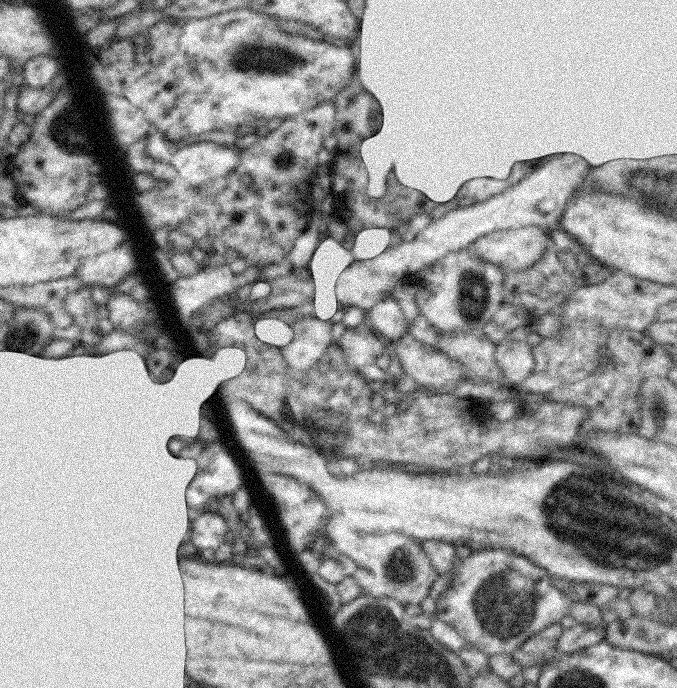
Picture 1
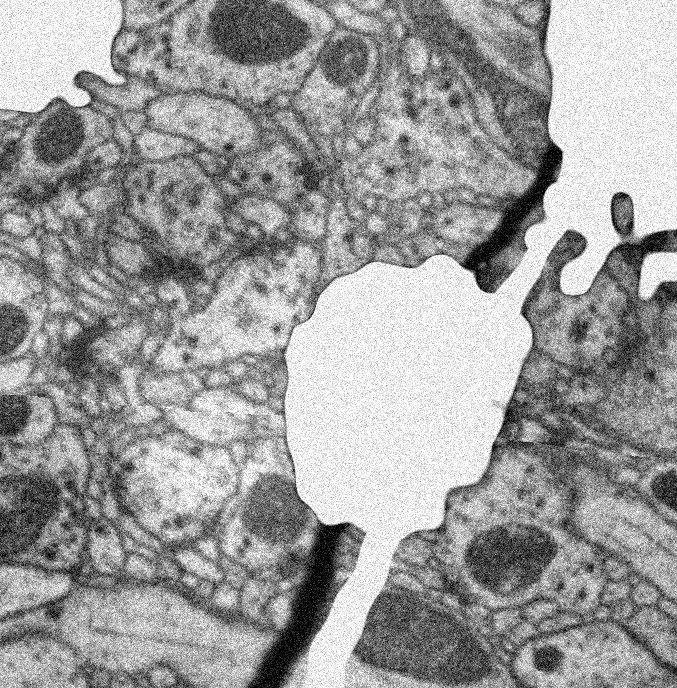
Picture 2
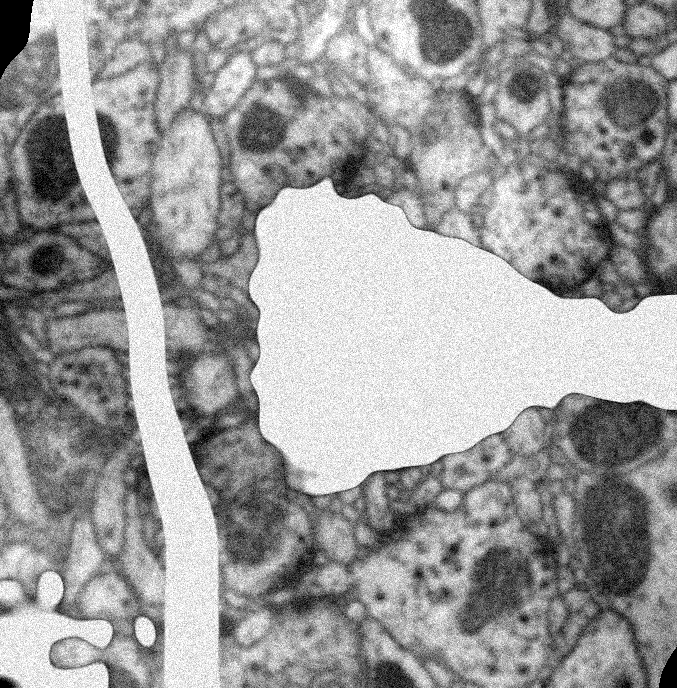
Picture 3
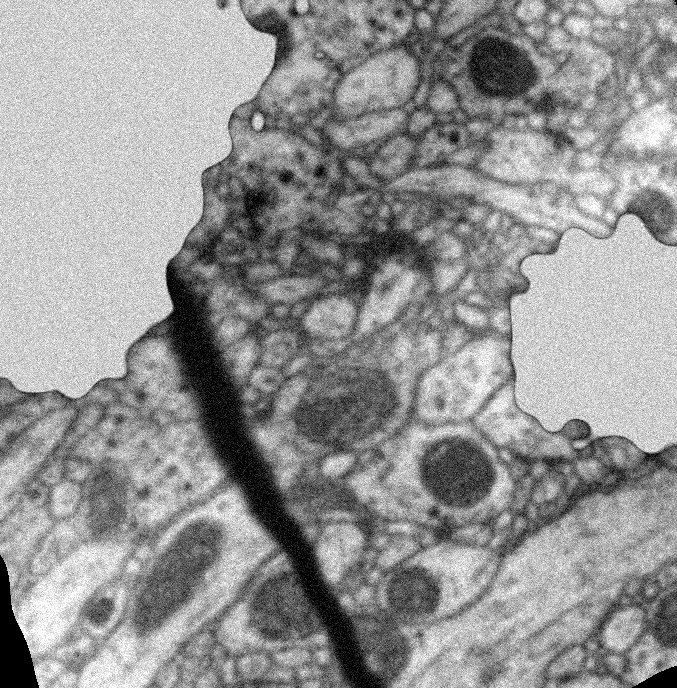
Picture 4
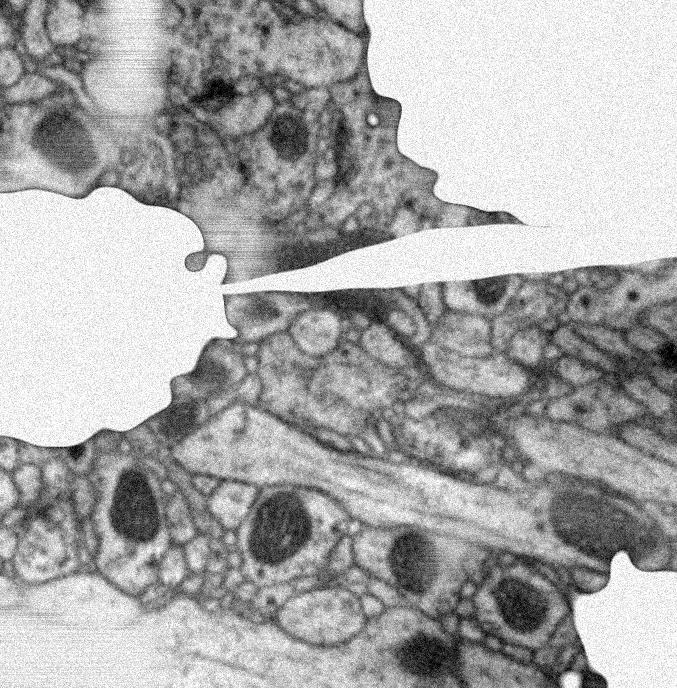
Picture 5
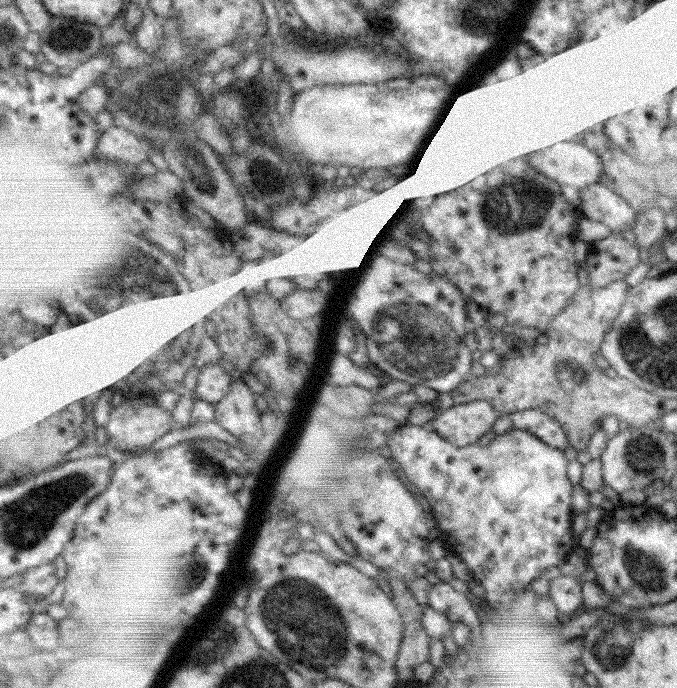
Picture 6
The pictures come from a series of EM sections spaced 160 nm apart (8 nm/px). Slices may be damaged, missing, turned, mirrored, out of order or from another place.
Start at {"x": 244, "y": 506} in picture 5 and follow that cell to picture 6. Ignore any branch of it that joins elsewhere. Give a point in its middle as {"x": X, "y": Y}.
{"x": 504, "y": 508}

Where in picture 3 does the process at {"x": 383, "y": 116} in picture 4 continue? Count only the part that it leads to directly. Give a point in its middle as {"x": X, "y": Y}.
{"x": 233, "y": 80}

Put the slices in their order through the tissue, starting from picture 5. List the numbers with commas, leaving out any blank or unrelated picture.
5, 1, 4, 2, 3, 6

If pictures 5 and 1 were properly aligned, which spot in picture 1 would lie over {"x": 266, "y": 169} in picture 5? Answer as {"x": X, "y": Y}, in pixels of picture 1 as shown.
{"x": 255, "y": 202}

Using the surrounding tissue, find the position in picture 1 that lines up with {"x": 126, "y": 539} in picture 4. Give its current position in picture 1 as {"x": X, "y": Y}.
{"x": 656, "y": 465}

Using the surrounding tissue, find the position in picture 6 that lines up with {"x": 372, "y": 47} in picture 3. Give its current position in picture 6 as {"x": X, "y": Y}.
{"x": 627, "y": 295}

